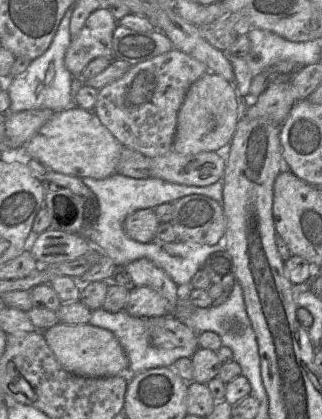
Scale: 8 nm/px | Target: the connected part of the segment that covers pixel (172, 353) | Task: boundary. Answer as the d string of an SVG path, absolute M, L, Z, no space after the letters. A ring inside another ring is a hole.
M99 308L95 311L92 311L89 324L104 328L115 335L128 358L128 373L130 375L136 375L154 368L170 367L176 360L180 358L191 358L197 349L200 348L177 347L173 349L160 349L151 346L149 344L148 319L132 317L125 310L121 310L116 313L110 313L105 311L103 308Z

